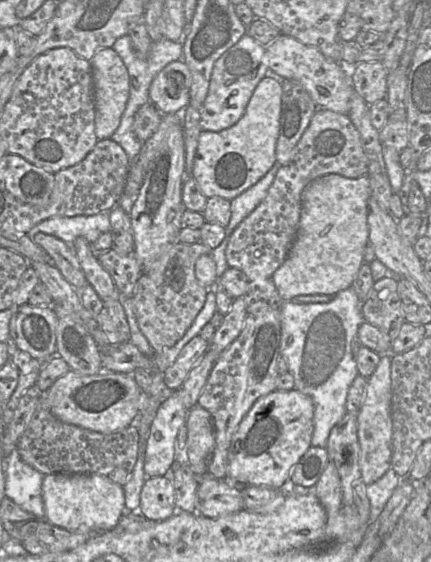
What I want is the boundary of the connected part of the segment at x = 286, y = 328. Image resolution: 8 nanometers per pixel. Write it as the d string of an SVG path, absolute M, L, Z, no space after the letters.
M350 286L338 292L331 301L326 303L301 303L289 300L283 301L280 306L280 353L288 364L288 371L294 377L294 388L308 395L314 404L312 447L326 447L332 428L347 413L346 398L348 390L359 374L357 354L362 344L358 331L360 325L365 321L362 313L362 304L363 301L358 298L354 288Z

